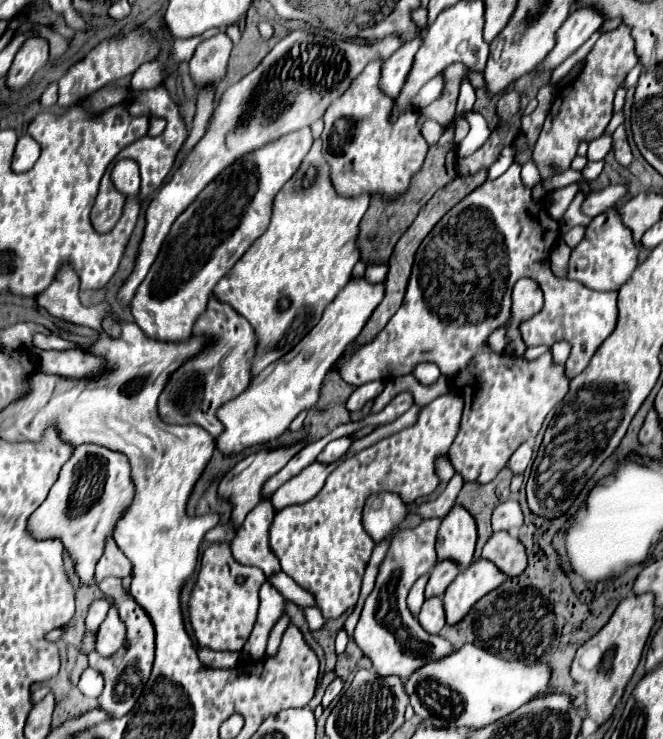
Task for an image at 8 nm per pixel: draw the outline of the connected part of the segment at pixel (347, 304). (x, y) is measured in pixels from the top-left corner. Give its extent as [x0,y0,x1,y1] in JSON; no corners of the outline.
[216,277,384,455]

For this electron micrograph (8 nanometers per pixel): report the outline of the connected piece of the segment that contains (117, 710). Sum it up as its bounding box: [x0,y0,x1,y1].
[88,577,154,719]

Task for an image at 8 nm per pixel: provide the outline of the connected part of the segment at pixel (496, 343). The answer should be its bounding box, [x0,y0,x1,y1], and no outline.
[490,327,508,351]

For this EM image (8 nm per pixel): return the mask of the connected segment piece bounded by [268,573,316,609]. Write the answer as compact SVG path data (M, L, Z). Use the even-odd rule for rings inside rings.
M278 573L276 577L268 579L288 601L292 601L294 605L306 609L306 607L316 607L316 599L302 587L298 587L296 581L292 581L286 573Z

